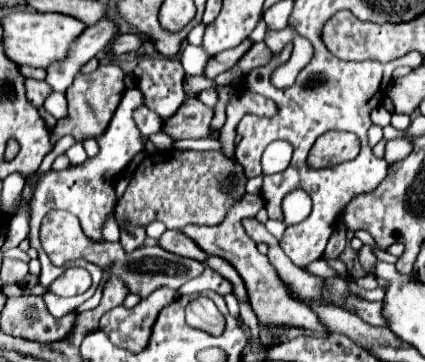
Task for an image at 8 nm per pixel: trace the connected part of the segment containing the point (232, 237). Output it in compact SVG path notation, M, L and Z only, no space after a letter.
M242 195L226 213L226 221L214 225L214 227L200 227L200 225L188 225L184 227L184 233L198 243L198 247L202 251L206 251L208 255L220 255L226 257L236 271L242 275L244 283L246 283L246 291L248 291L248 299L252 305L254 315L258 317L258 325L260 327L300 327L300 329L308 329L312 333L324 335L328 333L326 325L318 319L318 315L302 301L294 299L288 291L288 287L284 285L284 281L280 279L278 271L270 265L268 257L258 253L256 243L252 239L248 239L244 227L242 227L242 219L244 217L254 217L260 209L264 207L264 201L260 195Z

